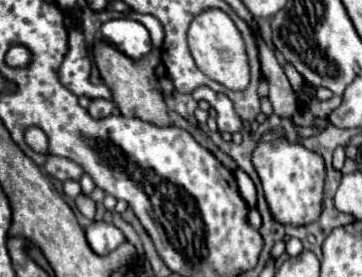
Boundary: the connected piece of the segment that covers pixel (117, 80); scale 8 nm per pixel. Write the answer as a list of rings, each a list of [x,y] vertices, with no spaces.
[[[102,39],[102,41],[96,41],[92,45],[92,55],[94,55],[94,61],[98,65],[98,71],[100,71],[102,79],[104,79],[104,83],[112,91],[116,107],[120,109],[120,113],[124,117],[136,117],[136,119],[154,123],[158,127],[174,125],[174,127],[182,127],[182,129],[188,129],[188,131],[196,131],[196,127],[192,127],[176,111],[168,109],[168,105],[166,105],[166,101],[164,101],[164,97],[162,97],[162,93],[158,89],[160,85],[158,85],[158,77],[156,77],[156,67],[162,63],[160,49],[154,47],[146,57],[132,59],[132,57],[124,55],[116,45]]]

